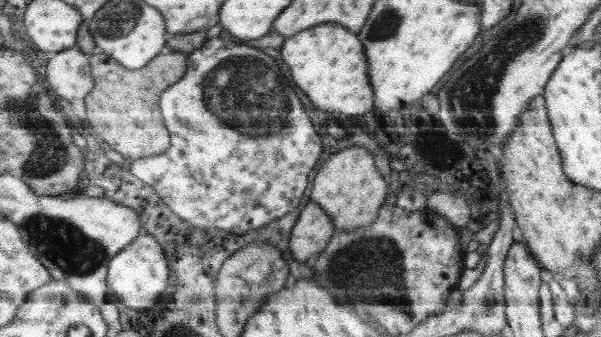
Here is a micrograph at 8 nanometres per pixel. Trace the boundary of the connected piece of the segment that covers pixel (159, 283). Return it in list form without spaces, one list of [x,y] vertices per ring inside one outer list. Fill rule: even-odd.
[[[144,232],[136,239],[136,243],[112,259],[108,282],[114,298],[122,300],[130,308],[146,310],[154,308],[160,302],[162,294],[170,286],[171,276],[171,261],[168,260],[167,249],[152,234]]]

